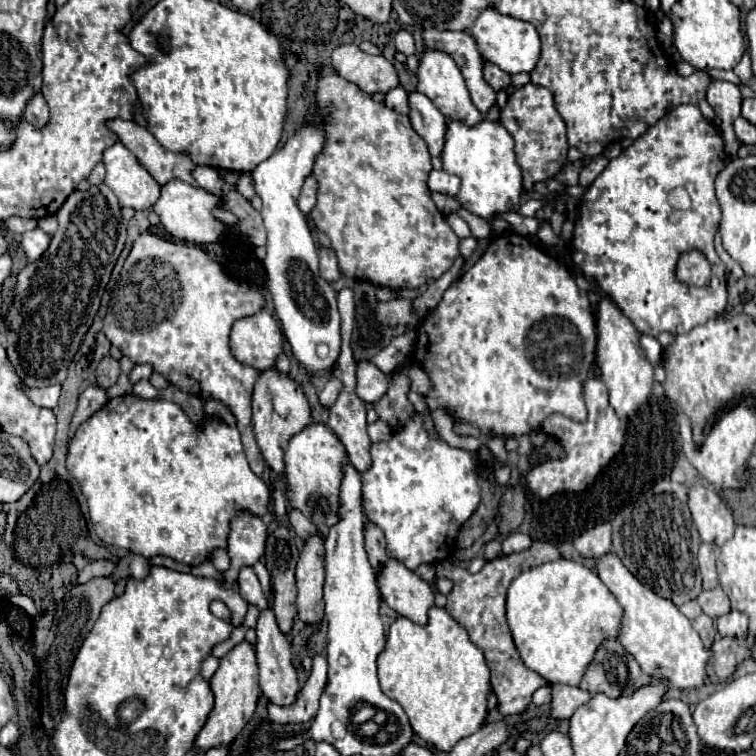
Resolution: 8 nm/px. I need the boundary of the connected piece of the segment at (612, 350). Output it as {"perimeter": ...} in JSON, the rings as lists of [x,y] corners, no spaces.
{"perimeter":[[[603,297],[597,313],[597,365],[601,369],[601,379],[609,389],[609,403],[621,419],[645,405],[653,389],[653,365],[645,357],[639,337],[641,333],[623,315],[623,311]]]}

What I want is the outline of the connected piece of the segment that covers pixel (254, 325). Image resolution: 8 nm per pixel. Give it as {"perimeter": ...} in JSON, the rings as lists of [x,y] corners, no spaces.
{"perimeter":[[[267,311],[235,321],[231,329],[231,351],[237,361],[259,371],[271,369],[283,353],[281,325]]]}

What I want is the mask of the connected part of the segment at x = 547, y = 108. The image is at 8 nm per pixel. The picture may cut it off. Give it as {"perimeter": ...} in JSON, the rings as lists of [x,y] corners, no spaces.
{"perimeter":[[[533,83],[515,89],[515,93],[507,99],[505,109],[501,111],[499,123],[511,133],[515,141],[515,155],[523,171],[523,185],[527,191],[531,191],[537,181],[547,181],[561,171],[567,161],[569,145],[565,135],[565,123],[555,109],[553,95],[549,89]]]}

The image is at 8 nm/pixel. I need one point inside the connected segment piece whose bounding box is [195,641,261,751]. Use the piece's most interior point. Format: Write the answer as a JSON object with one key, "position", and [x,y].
{"position":[235,685]}

